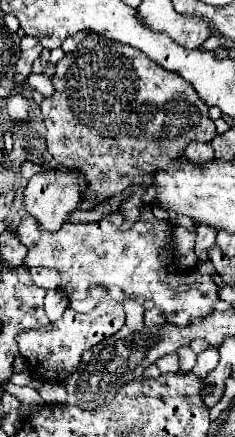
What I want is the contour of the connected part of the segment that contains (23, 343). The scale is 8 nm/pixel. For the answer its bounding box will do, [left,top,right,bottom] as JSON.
[17,295,125,381]

